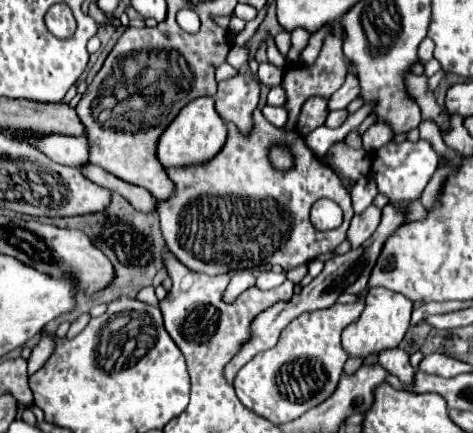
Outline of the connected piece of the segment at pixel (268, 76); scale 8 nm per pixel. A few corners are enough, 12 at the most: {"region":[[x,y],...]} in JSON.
{"region":[[259,64],[257,77],[270,87],[281,84],[283,69]]}

